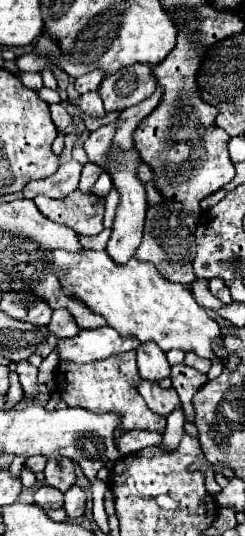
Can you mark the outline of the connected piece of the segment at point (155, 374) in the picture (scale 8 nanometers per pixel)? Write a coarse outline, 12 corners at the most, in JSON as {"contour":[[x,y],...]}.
{"contour":[[155,342],[137,348],[141,378],[159,382],[171,366]]}

